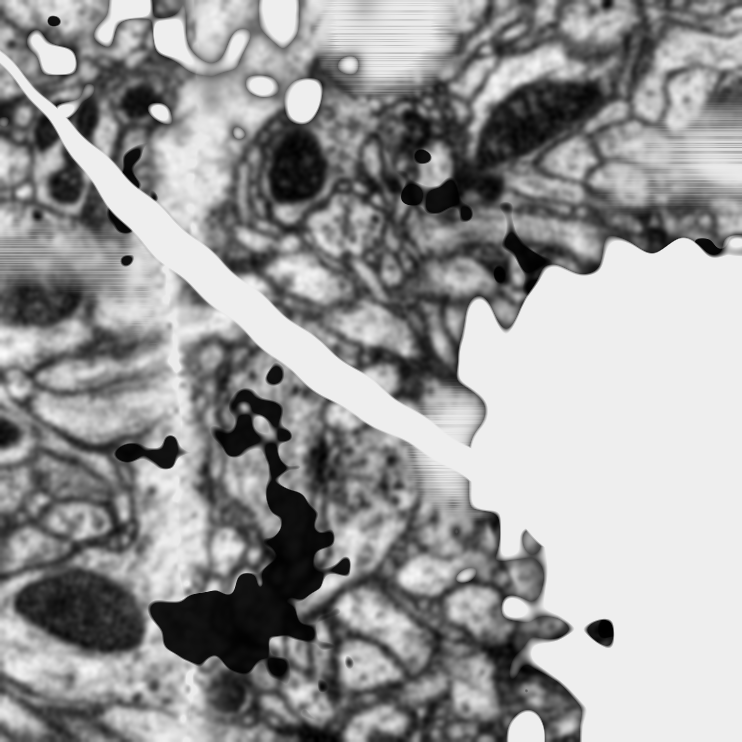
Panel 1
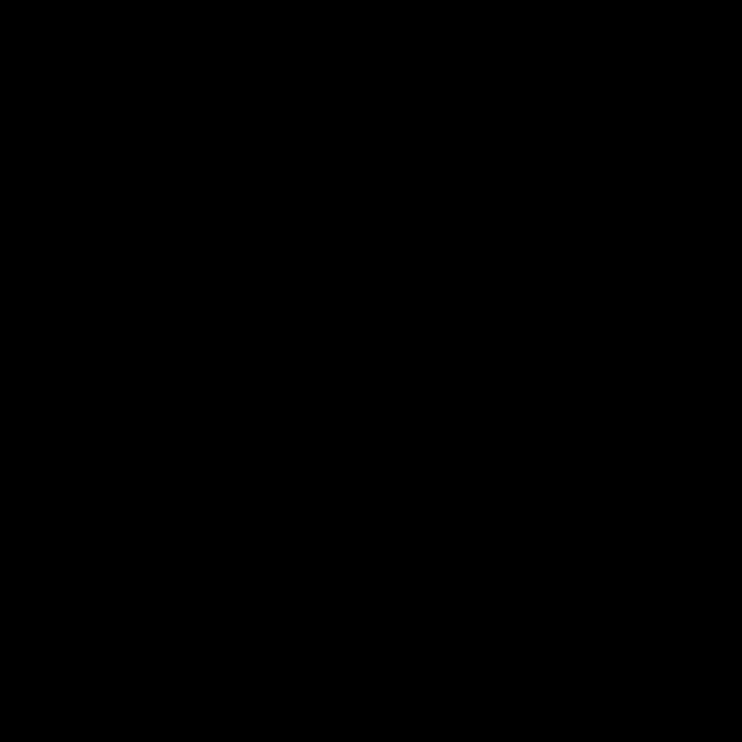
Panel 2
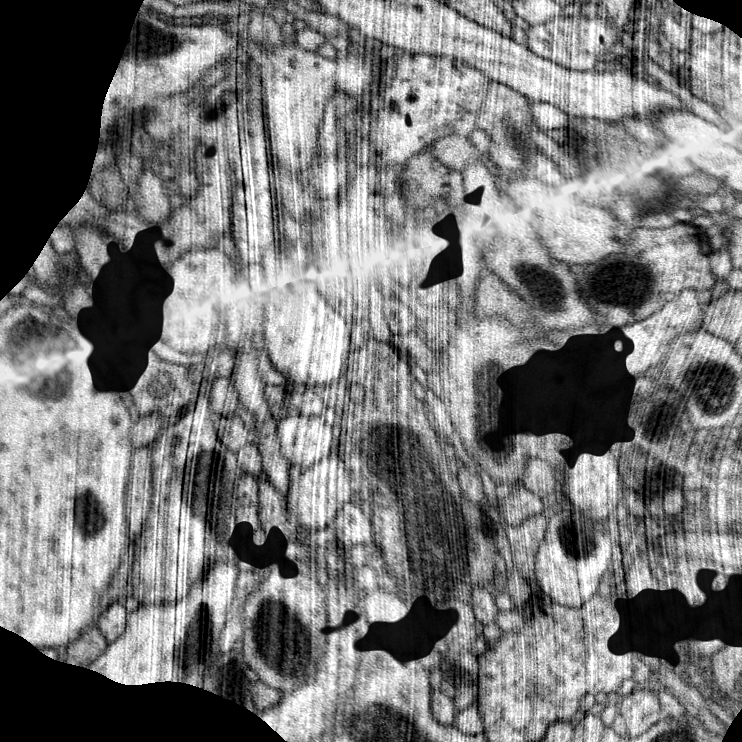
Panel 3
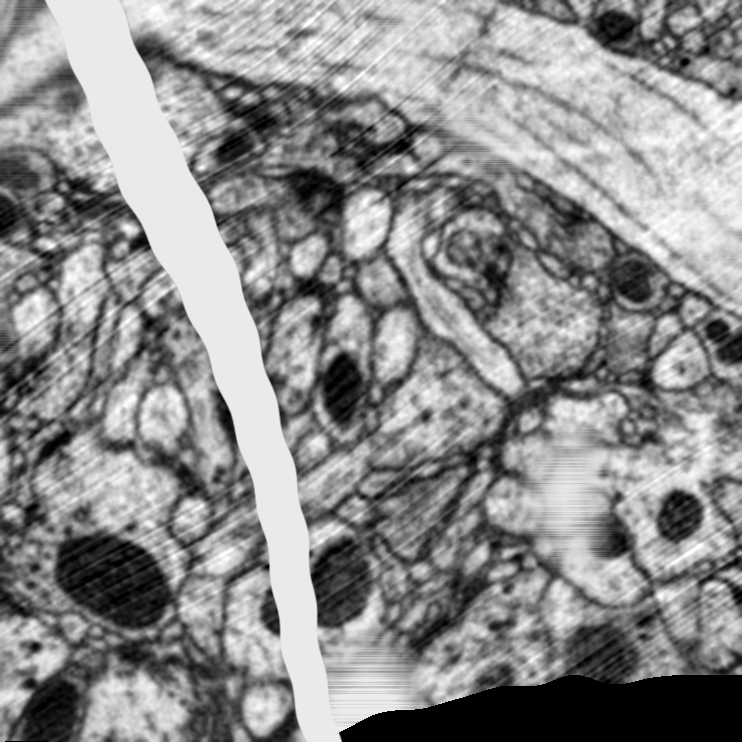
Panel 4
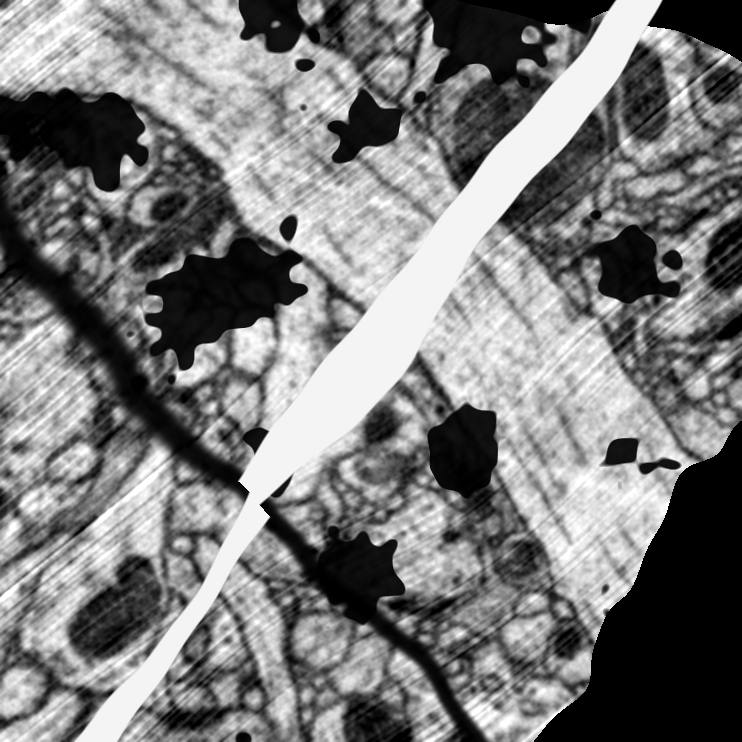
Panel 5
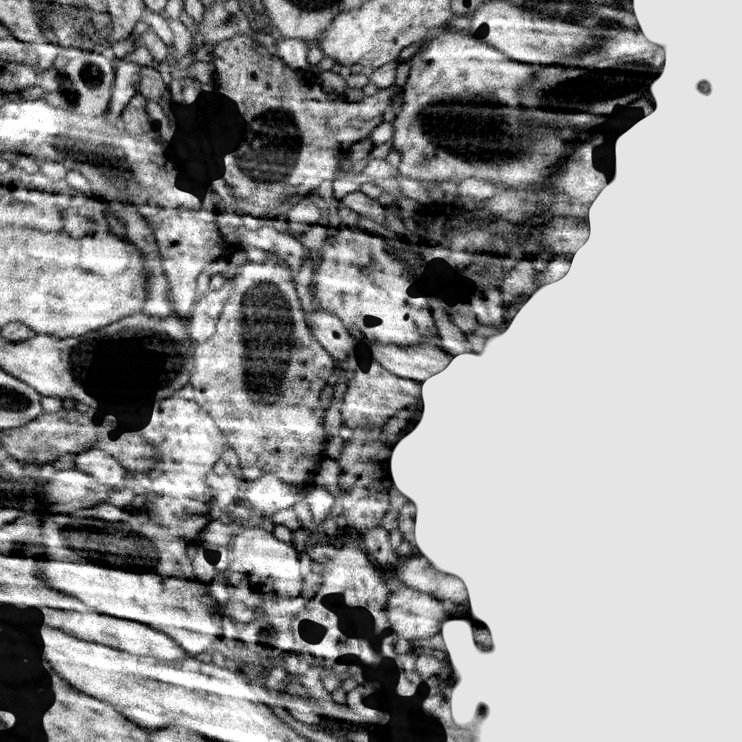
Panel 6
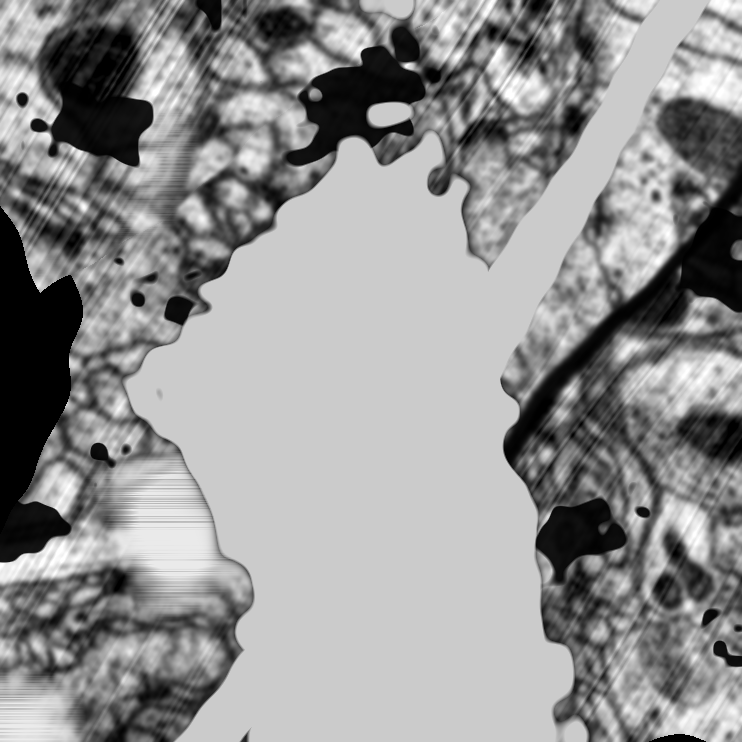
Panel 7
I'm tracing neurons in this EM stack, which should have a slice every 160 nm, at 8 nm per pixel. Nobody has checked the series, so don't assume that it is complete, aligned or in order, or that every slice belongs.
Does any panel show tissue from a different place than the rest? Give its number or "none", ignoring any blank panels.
3

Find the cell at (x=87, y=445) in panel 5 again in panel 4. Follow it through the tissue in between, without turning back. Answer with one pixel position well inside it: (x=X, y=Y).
(x=192, y=518)

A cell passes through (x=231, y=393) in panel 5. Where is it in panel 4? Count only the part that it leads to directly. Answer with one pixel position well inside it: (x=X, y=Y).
(x=377, y=282)

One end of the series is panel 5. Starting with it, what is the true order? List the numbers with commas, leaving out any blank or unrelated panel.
5, 4, 1, 7, 6

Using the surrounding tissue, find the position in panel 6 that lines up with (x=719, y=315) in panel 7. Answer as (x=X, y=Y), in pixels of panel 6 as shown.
(x=39, y=366)

